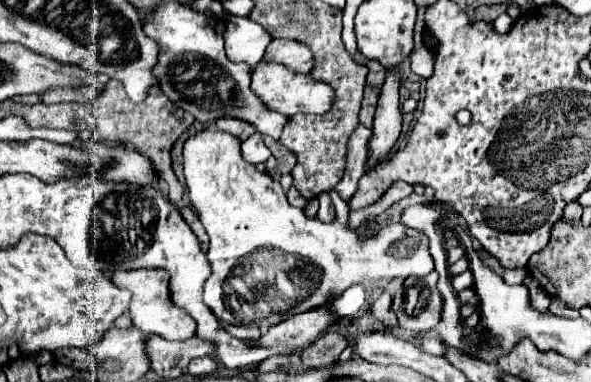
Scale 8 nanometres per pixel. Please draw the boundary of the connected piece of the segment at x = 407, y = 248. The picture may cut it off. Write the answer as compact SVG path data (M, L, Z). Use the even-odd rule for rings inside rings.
M203 128L191 134L183 144L183 168L189 200L209 234L207 258L211 262L211 276L205 282L203 302L219 322L241 326L237 312L233 312L229 300L225 300L225 276L233 272L233 264L237 264L241 256L257 252L257 248L277 248L277 252L285 252L285 256L305 260L307 268L317 272L317 284L305 292L301 304L293 304L297 312L301 312L301 308L317 308L317 304L337 298L347 286L357 282L425 276L434 270L425 232L403 224L391 224L373 236L357 236L353 228L347 228L347 204L334 189L329 192L337 212L333 224L307 218L301 208L289 206L281 184L247 162L241 154L241 140L229 132Z

